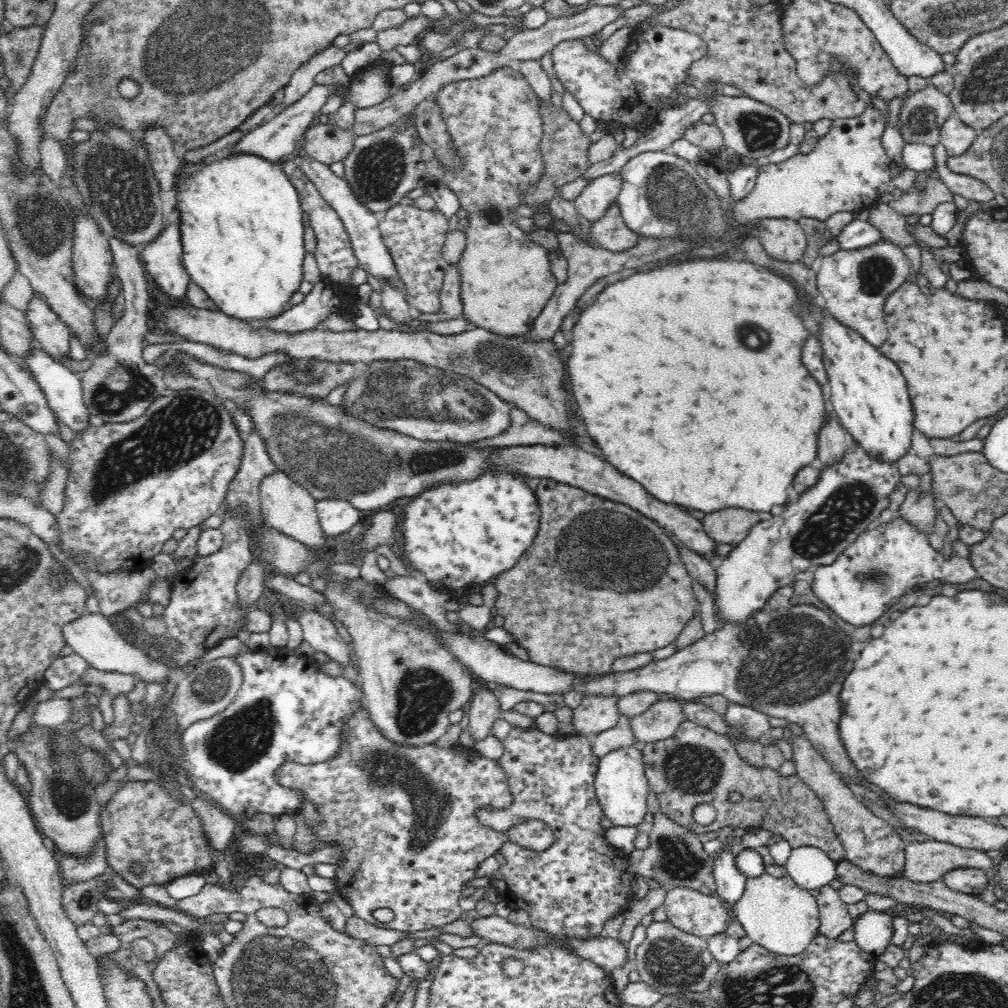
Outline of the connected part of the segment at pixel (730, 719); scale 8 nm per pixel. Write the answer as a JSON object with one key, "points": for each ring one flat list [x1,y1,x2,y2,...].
{"points":[[730,703,723,719,730,725,735,734,743,738,759,740,766,737,770,730,769,716,758,709]]}

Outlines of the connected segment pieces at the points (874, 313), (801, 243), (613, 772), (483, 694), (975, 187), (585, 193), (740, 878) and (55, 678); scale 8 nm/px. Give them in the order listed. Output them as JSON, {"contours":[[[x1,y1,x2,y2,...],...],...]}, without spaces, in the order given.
{"contours":[[[888,240,859,250,841,248,817,264,817,289,834,319,858,331,860,337,878,349,889,335,883,314,884,302,912,274,910,261,899,247]],[[763,218,758,236,764,250,772,259,799,262,807,247,806,233,798,221,789,218]],[[636,746,618,749,598,758,598,767,594,782,594,796,602,812,616,826,638,826,648,813,647,802,651,791,642,762,643,754]],[[477,681,468,710,468,728,474,742,484,740,487,736,492,735,494,721,501,718,502,711,496,696,479,683]],[[938,143,934,146,933,153,937,169,935,176,943,184,946,184,950,192,963,196,968,202,970,200,978,203,988,202,994,198,995,192,984,182,972,176,960,175,950,171,946,164,948,160,947,152,942,144]],[[606,174,590,182,573,203,577,211,593,223,600,219,609,207,616,205,620,189,621,174]],[[727,849,714,859,714,878,717,884,715,894,728,906,730,912,733,906,742,898,747,880,744,873,738,870,736,857]],[[75,653,63,658,56,658,48,670,44,672,43,686,52,691,62,690,62,688,78,682,89,668,86,660]]]}

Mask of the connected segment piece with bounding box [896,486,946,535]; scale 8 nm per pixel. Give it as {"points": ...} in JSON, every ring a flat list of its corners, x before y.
{"points":[[920,486,910,488,906,493,904,502,896,512,898,518,907,519,907,522,914,524,923,534,931,535,935,532,937,515,940,514,942,507,946,507,933,490,923,491]]}

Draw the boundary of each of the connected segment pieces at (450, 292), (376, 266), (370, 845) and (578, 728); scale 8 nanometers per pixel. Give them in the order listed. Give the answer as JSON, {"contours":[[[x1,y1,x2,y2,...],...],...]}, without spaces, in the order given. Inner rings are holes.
{"contours":[[[456,265,445,270,443,287,439,294,440,314,426,314,426,323,439,323,464,318,461,302,461,276]],[[296,153,294,157,300,169,308,176,308,179,316,186,316,189,320,191,322,198,332,206,343,220,344,226,350,235,352,248,358,259,359,266,364,269,367,274,380,280,384,285,392,285,394,289,402,291,402,295,405,295,405,283,398,276,396,265,393,264,392,255,382,240,381,232,378,228,377,215,372,214,371,210,368,210,357,200,357,195,353,193,349,183,345,182,343,178,335,176,328,165,318,162,310,156,302,159,297,155,298,153]],[[366,706,354,718,360,720,347,722,345,743,335,759,311,765,284,763,275,773,275,779,282,786,302,792,318,806,318,812,326,820,324,828,314,830,322,846,334,844,342,850,346,848,335,883,340,894,354,906,355,914,366,922,407,933,454,922,464,917,463,910,458,906,460,890,464,882,476,876,482,860,493,856,508,840,531,852,546,850,553,843,553,830,541,820,524,820,522,824,512,825,506,832,478,824,475,815,478,808,487,804,498,810,506,810,513,804,511,789,498,761,476,758,478,762,472,762,472,752,468,748,444,750,432,743,421,747,393,743,376,729,369,712,366,712],[392,852,398,852,402,858,390,864,406,866,358,866,382,864,374,860,384,860,384,856],[378,908,393,910,394,919,390,922,378,921,372,915]],[[584,696,580,705,573,710,572,727,574,733,594,738,597,734,604,732,606,729,616,726,619,719,618,697,602,697,602,696]]]}

